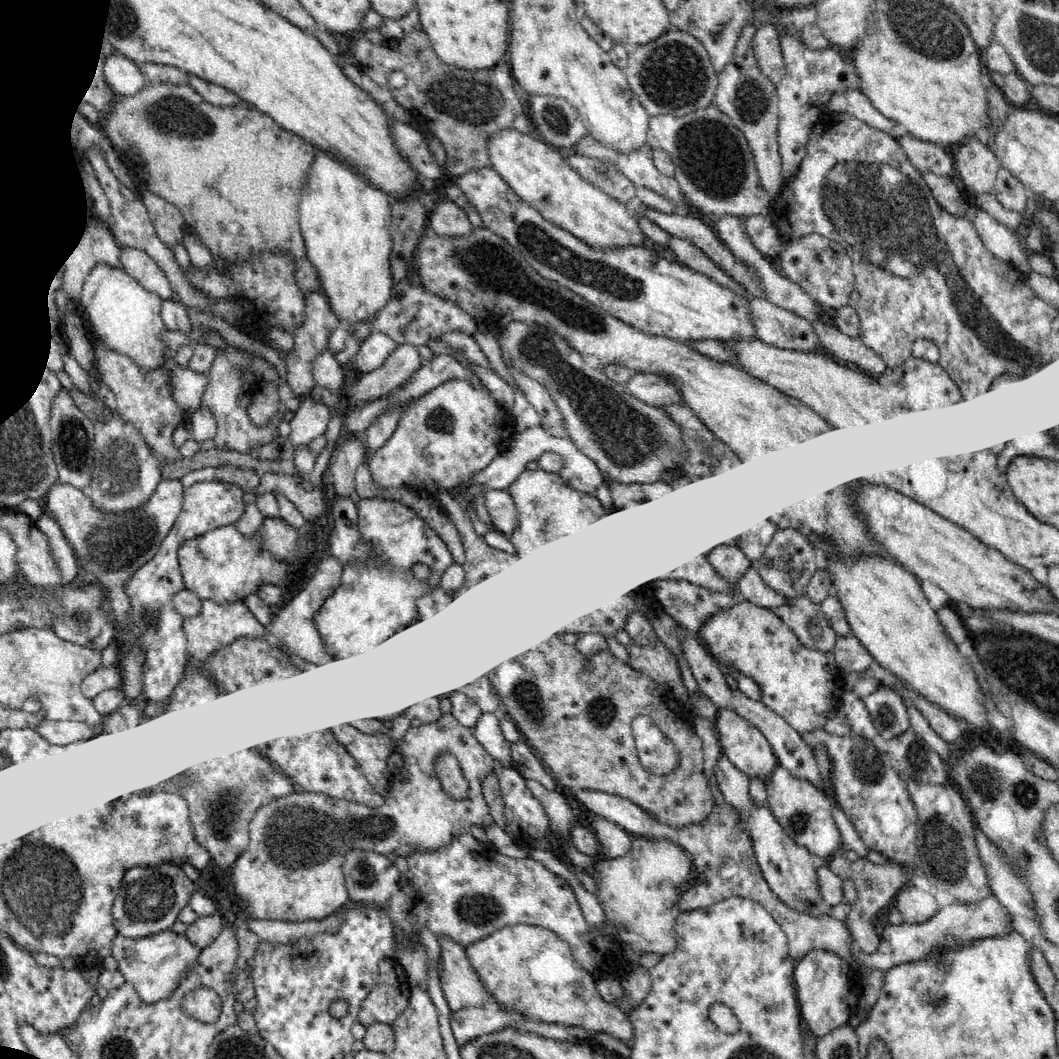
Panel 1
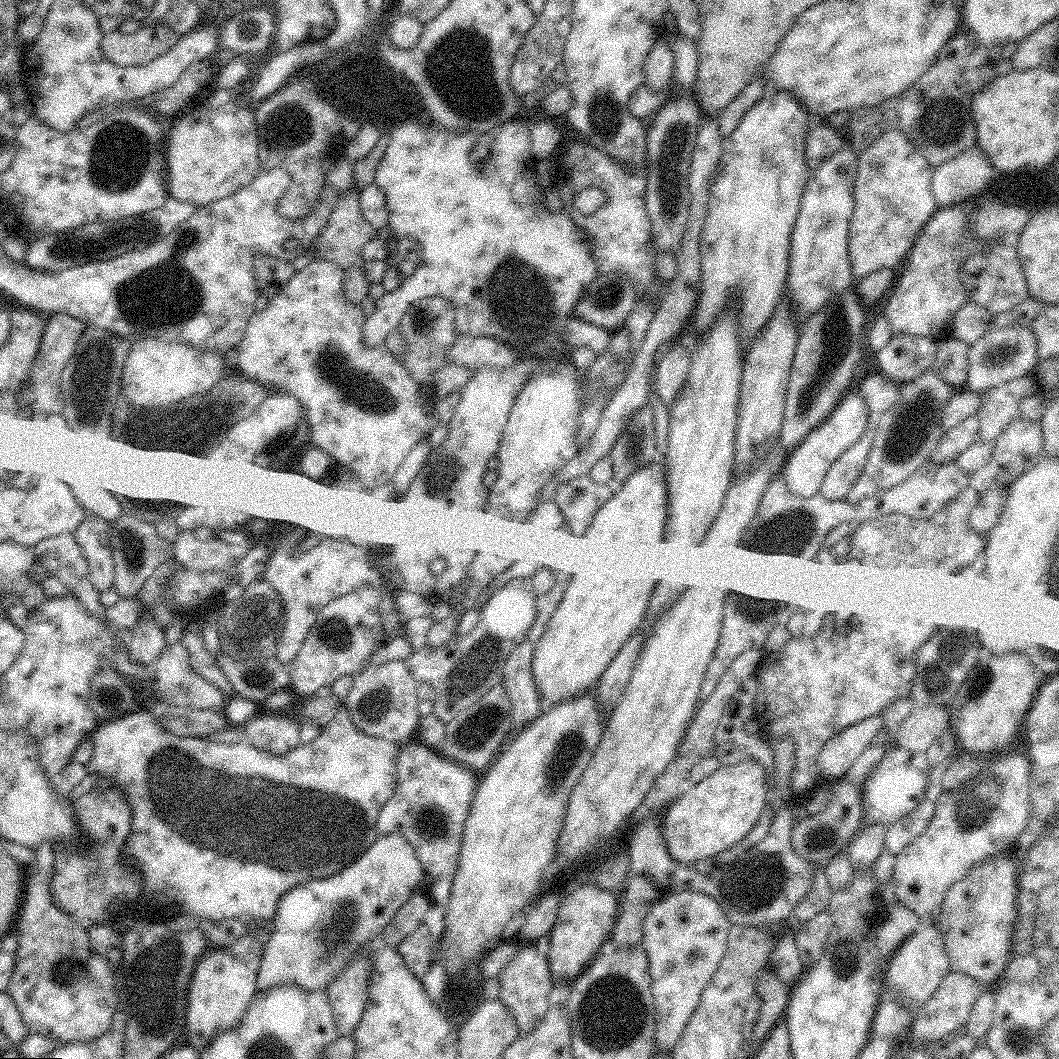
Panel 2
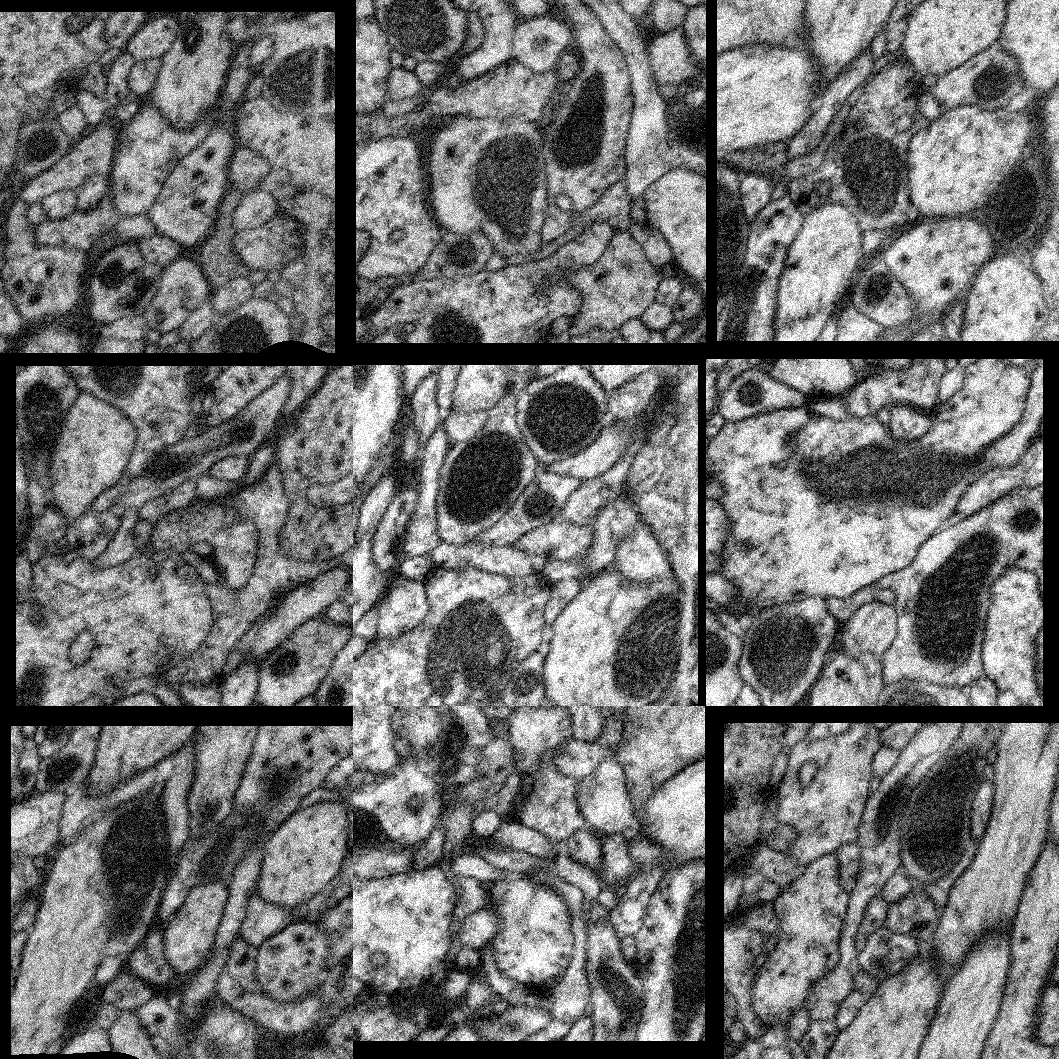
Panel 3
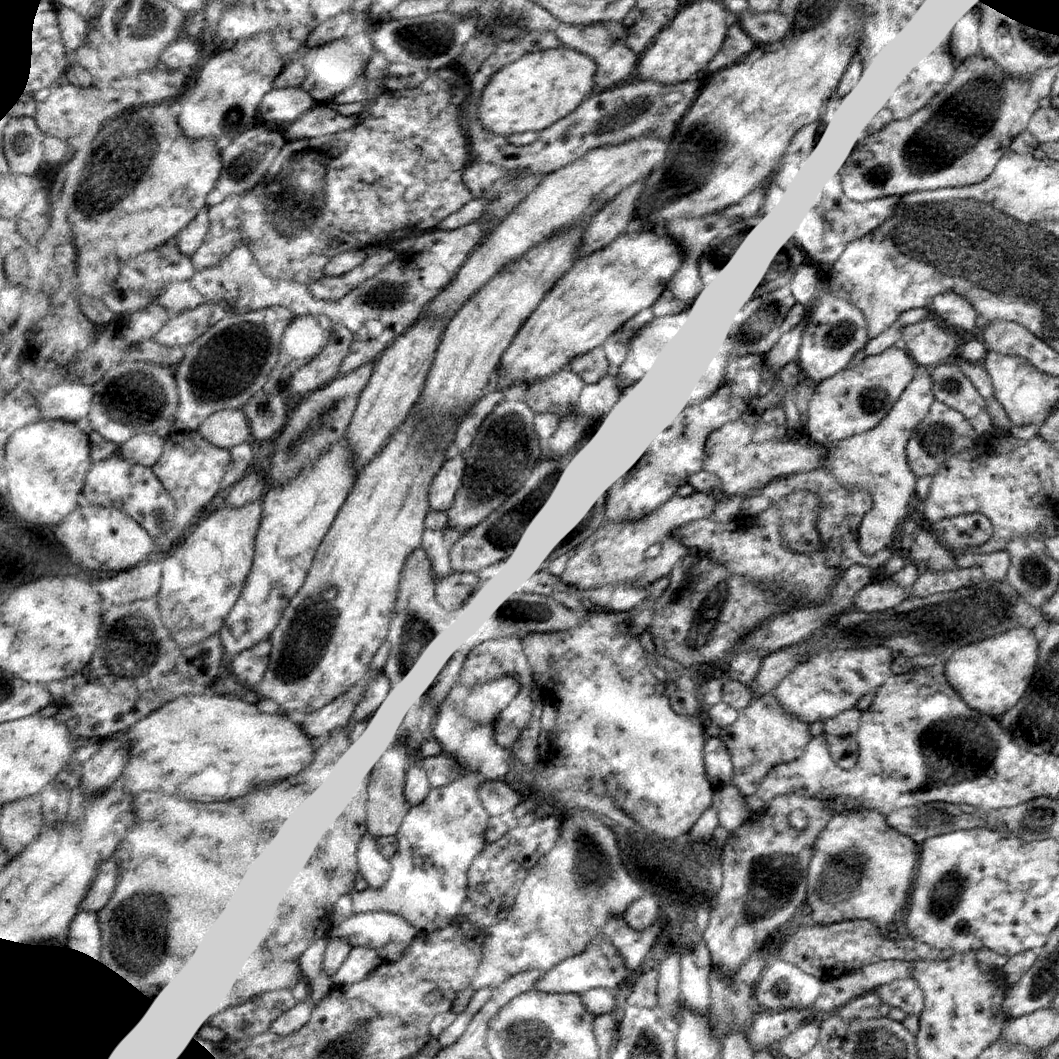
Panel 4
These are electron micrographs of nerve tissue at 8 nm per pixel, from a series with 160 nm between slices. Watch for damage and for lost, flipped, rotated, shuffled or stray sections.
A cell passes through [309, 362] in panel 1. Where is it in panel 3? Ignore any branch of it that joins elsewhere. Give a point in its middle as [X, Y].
[603, 798]

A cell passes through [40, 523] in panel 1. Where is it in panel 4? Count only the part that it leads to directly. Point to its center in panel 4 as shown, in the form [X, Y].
[545, 1037]

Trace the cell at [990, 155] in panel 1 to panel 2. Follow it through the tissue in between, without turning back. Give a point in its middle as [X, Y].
[918, 731]

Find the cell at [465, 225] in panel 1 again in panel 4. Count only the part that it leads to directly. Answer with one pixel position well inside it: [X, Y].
[248, 666]

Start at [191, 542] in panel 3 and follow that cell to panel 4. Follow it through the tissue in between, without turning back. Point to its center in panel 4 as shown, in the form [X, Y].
[875, 460]

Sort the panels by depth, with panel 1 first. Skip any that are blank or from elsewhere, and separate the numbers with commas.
1, 3, 4, 2

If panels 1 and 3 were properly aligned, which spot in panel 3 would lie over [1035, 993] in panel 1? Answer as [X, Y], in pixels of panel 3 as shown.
[852, 577]

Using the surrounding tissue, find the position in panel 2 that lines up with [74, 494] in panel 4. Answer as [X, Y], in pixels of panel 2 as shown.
[1028, 258]

